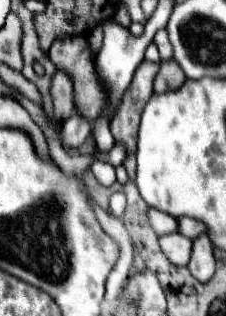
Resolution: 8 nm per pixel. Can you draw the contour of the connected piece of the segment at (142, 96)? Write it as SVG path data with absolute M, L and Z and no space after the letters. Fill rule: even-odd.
M140 63L136 69L130 87L124 91L122 101L116 109L116 113L110 119L110 131L114 135L116 143L122 143L126 147L126 159L124 167L128 171L128 177L134 181L136 177L136 135L140 125L140 115L144 111L144 105L152 97L152 83L158 73L158 63Z

